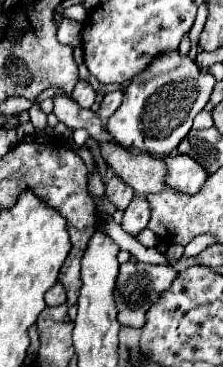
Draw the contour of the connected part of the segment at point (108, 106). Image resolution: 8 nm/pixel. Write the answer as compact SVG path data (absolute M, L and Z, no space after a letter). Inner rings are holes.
M121 90L105 94L105 98L103 98L103 102L101 102L101 108L99 108L99 118L101 118L103 122L107 122L109 116L111 116L119 106L121 106Z

